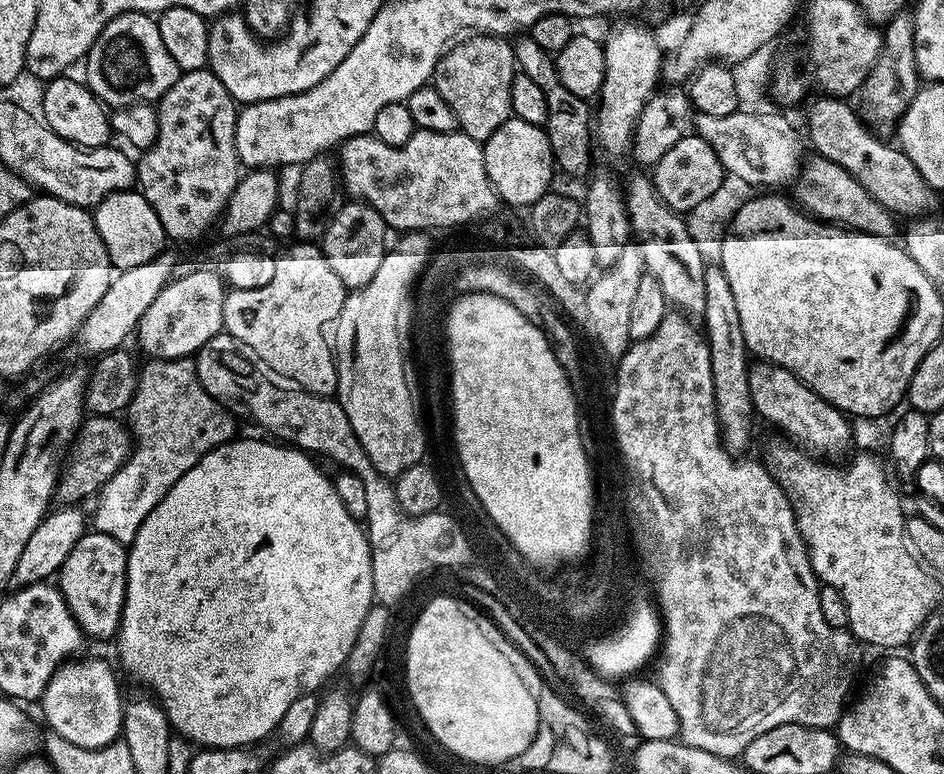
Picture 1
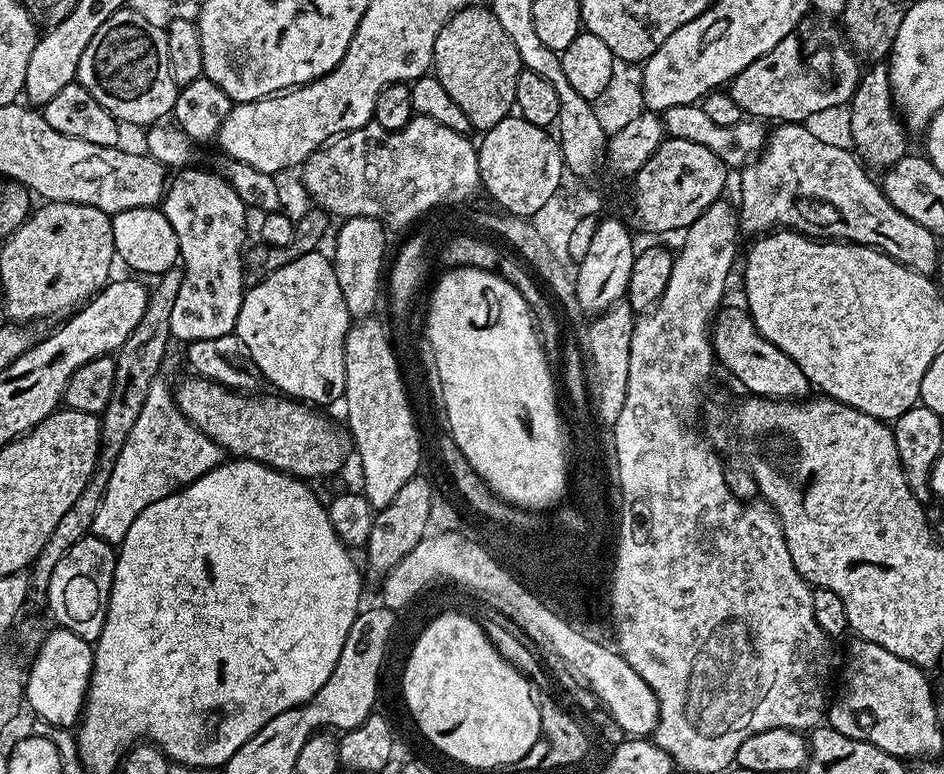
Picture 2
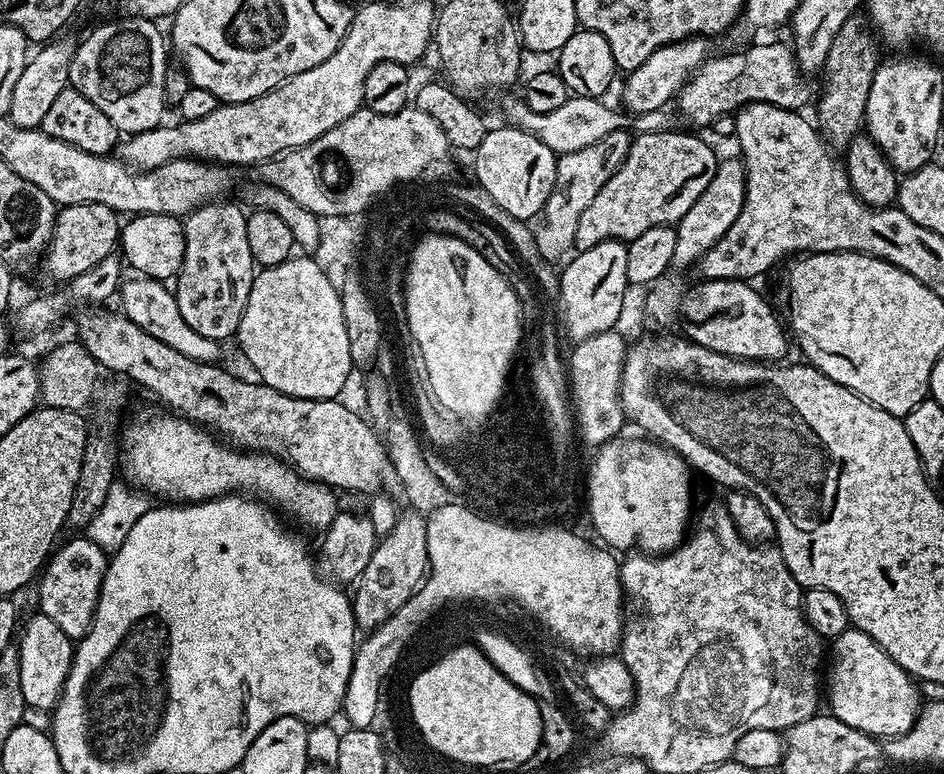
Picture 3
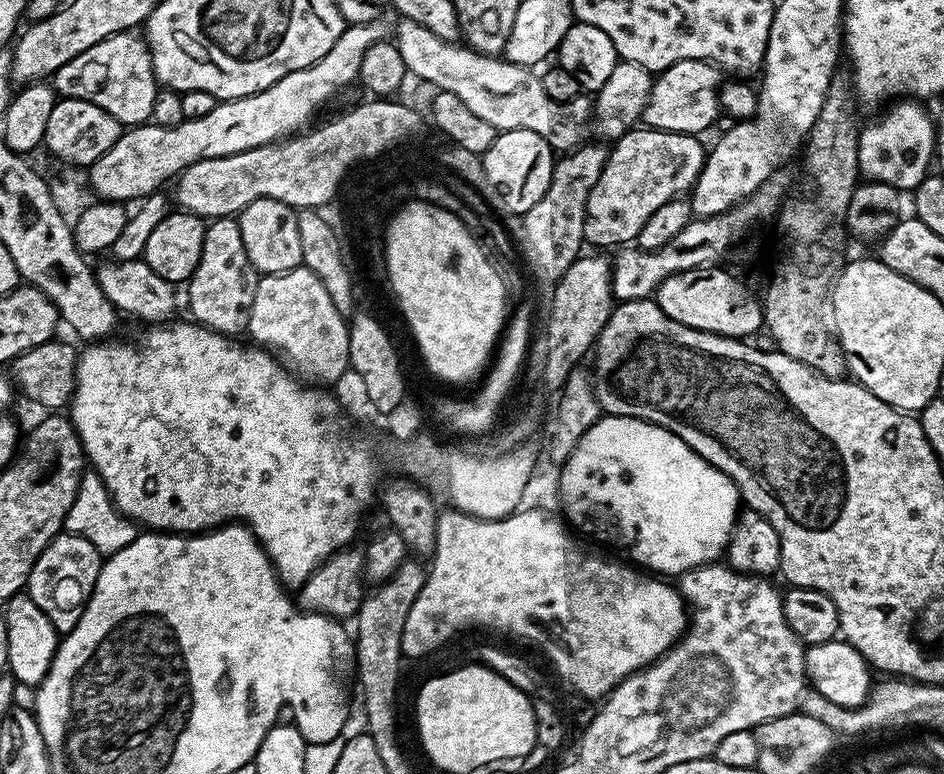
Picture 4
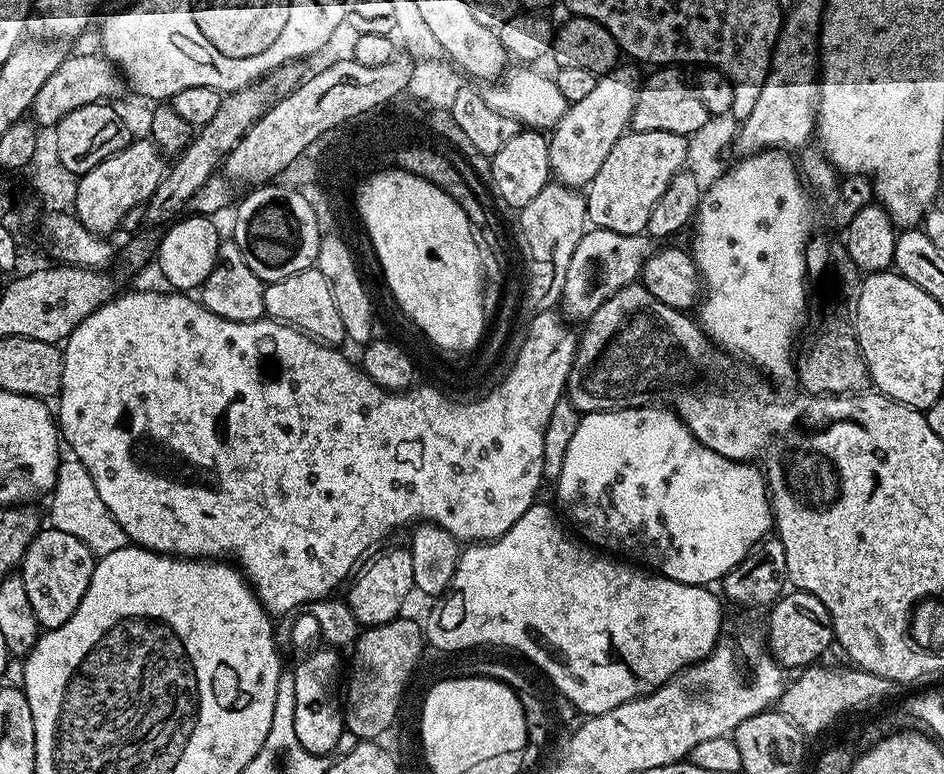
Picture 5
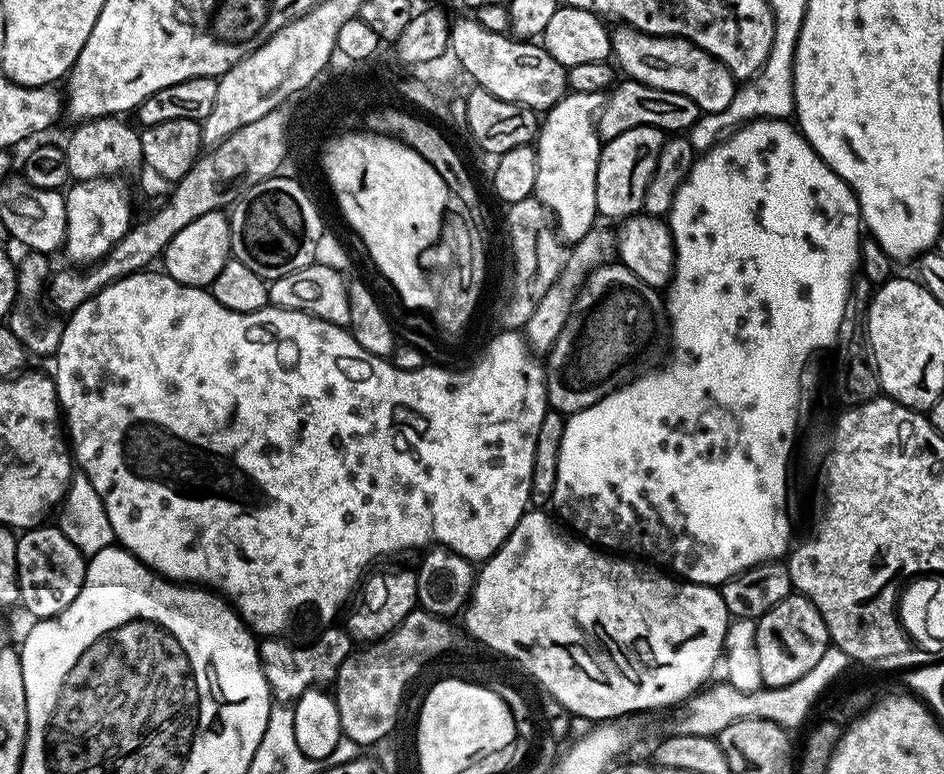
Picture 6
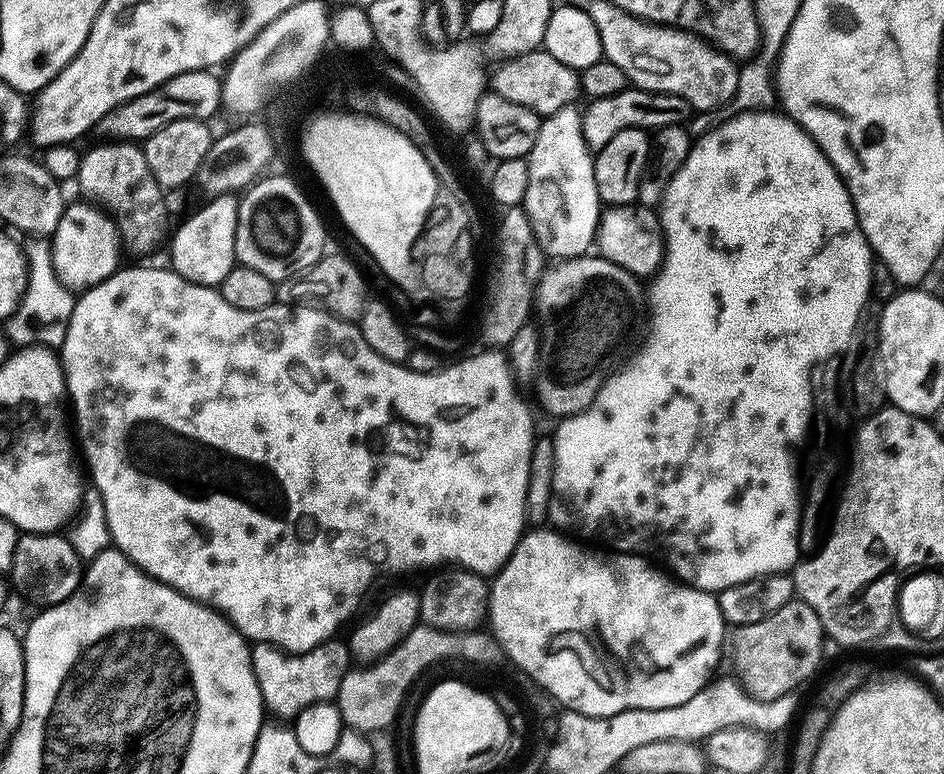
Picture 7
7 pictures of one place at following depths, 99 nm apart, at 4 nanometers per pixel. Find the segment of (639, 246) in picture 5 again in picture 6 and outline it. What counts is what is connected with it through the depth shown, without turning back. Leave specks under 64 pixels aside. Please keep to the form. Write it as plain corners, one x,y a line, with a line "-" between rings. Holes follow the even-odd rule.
590,234
571,247
571,250
564,258
564,269
558,274
558,278
549,288
543,289
542,295
537,299
534,306
534,314
530,314
530,318
524,323
522,335
533,352
537,354
551,353
552,347
556,345
556,340
562,334
569,316
573,315
574,309
577,307
576,295
579,294
584,279
595,268
596,271
603,269
605,264
613,263
617,259
615,235
596,235

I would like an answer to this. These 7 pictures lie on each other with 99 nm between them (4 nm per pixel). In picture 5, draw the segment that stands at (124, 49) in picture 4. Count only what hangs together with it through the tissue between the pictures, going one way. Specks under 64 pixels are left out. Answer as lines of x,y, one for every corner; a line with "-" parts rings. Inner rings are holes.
72,54
58,66
46,79
42,88
38,90
30,109
33,121
39,126
56,126
56,124
70,113
84,105
99,103
108,99
122,88
122,77
119,69
111,60
102,54

